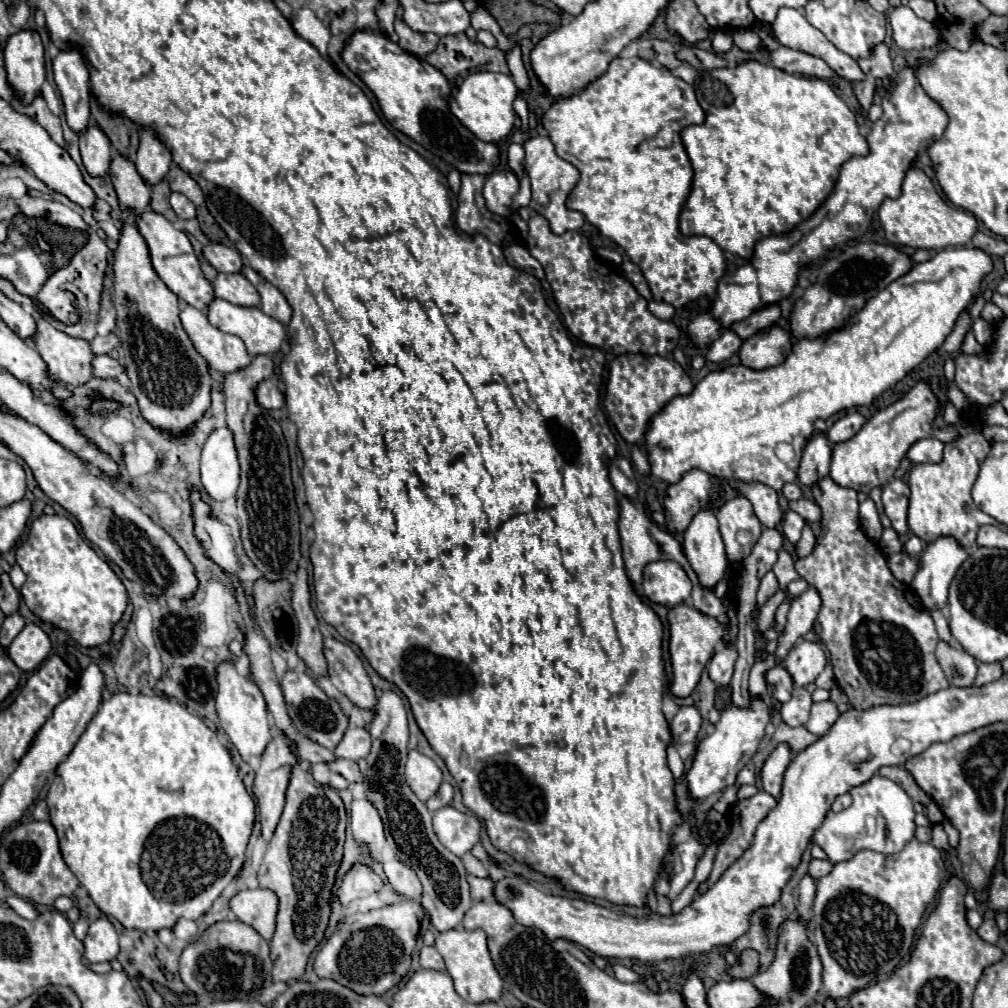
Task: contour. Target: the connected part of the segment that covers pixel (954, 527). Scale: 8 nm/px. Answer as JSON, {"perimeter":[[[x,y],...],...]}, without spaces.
{"perimeter":[[[982,433],[962,435],[944,445],[944,455],[940,463],[918,463],[910,469],[910,509],[908,509],[908,527],[922,541],[934,541],[940,535],[954,535],[964,549],[970,549],[976,543],[978,527],[997,524],[986,513],[980,513],[972,501],[972,485],[978,477],[980,463],[986,459],[990,443]]]}

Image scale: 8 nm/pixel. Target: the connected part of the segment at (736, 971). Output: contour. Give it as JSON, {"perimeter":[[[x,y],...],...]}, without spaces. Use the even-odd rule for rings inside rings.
{"perimeter":[[[746,949],[738,957],[738,963],[730,969],[730,975],[734,979],[750,979],[758,969],[760,969],[760,955],[758,955],[758,951]]]}

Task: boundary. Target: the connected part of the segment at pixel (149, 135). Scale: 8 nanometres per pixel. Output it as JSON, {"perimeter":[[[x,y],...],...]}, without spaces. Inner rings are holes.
{"perimeter":[[[142,129],[140,147],[136,157],[136,171],[148,185],[160,183],[170,169],[170,151],[156,139],[152,129]]]}

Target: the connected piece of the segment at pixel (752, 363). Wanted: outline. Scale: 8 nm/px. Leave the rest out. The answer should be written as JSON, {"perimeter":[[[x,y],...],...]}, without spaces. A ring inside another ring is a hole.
{"perimeter":[[[774,325],[746,339],[738,355],[744,367],[760,371],[764,367],[780,365],[790,349],[792,349],[792,335],[786,329]]]}

